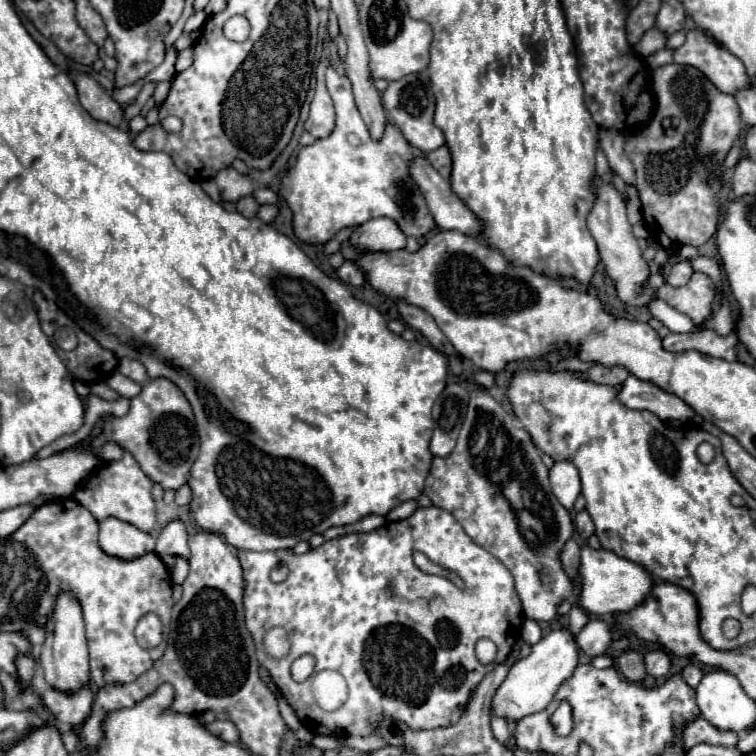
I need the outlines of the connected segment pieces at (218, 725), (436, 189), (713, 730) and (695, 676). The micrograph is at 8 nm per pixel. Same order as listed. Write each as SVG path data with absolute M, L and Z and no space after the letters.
M214 720L214 722L208 724L206 728L208 728L214 736L218 736L218 738L222 738L222 740L226 740L226 742L232 742L232 744L240 742L240 734L238 734L234 722L230 722L230 720Z
M416 158L410 166L410 172L414 174L422 194L426 194L426 202L440 230L458 230L474 238L484 234L484 222L466 208L466 204L454 194L450 180L442 178L426 162L426 158Z
M696 718L694 722L690 722L684 732L682 732L682 740L686 748L692 748L696 744L712 744L712 746L728 746L734 748L740 740L738 732L732 730L718 730L716 726L712 726L708 720L704 718Z
M688 664L688 666L682 670L682 676L684 676L684 680L686 680L692 688L696 688L698 682L700 682L700 678L702 678L702 670L700 670L696 664Z

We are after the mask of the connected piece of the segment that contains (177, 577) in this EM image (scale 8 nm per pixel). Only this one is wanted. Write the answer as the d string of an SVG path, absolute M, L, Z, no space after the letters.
M178 556L176 564L172 568L172 582L174 584L182 584L184 578L186 578L186 574L188 574L188 560L182 558L182 556Z

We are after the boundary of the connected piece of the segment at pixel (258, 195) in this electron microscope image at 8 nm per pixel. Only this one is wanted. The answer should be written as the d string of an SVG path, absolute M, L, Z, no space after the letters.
M258 188L254 192L254 198L258 204L276 204L278 202L278 194L272 192L270 188Z

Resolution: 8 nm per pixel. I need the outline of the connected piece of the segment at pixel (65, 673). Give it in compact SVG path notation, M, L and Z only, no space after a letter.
M60 592L54 604L54 610L49 618L39 618L37 625L45 630L42 654L40 654L40 668L44 672L44 678L50 686L58 686L58 690L74 690L78 682L90 680L88 670L88 646L84 636L84 618L80 602L72 592Z

